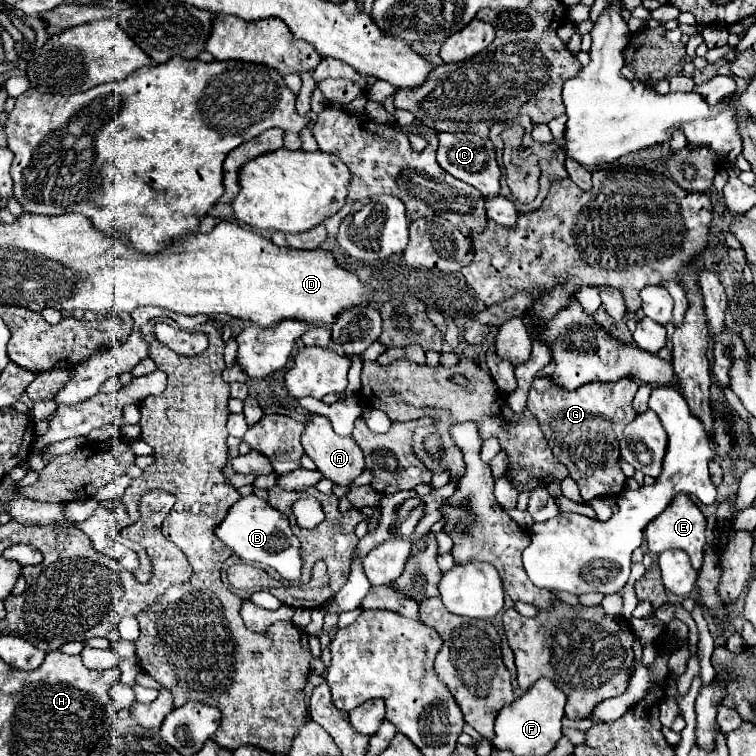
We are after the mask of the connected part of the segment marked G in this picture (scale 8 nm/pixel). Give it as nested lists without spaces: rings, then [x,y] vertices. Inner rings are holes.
[[[536,378],[528,392],[526,408],[536,416],[556,458],[570,470],[586,502],[596,496],[618,496],[624,490],[624,474],[618,468],[620,438],[628,422],[636,418],[632,398],[636,382],[626,378],[618,382],[592,382],[572,392],[560,388],[552,378]]]

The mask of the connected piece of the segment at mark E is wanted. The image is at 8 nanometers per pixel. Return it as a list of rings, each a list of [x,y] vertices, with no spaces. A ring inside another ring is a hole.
[[[676,496],[666,512],[662,512],[662,516],[656,516],[644,530],[644,536],[646,536],[646,542],[648,542],[648,550],[652,554],[660,554],[664,550],[670,550],[670,548],[680,548],[684,550],[688,556],[690,556],[690,562],[694,566],[694,570],[700,570],[702,562],[704,562],[704,548],[706,548],[706,518],[704,514],[700,512],[700,508],[686,496]]]

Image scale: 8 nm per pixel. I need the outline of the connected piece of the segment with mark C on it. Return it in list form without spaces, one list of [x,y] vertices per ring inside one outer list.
[[[438,132],[438,164],[452,176],[472,184],[482,196],[496,196],[500,192],[500,168],[496,164],[496,150],[490,140],[482,140],[468,132]]]

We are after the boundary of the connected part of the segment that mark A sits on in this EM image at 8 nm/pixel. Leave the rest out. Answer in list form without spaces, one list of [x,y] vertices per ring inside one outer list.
[[[312,416],[304,434],[302,434],[302,446],[306,456],[318,466],[318,472],[322,472],[324,478],[328,478],[334,486],[350,486],[362,472],[364,472],[364,456],[360,446],[352,438],[338,436],[330,420],[326,416]]]

